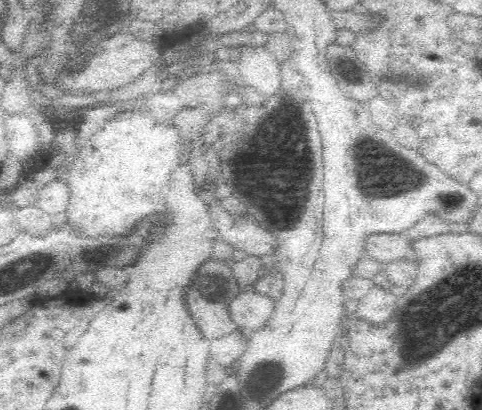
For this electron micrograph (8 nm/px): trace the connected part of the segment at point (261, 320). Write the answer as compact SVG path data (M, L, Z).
M243 292L231 301L231 316L239 326L259 330L267 324L276 307L276 300L261 292Z

